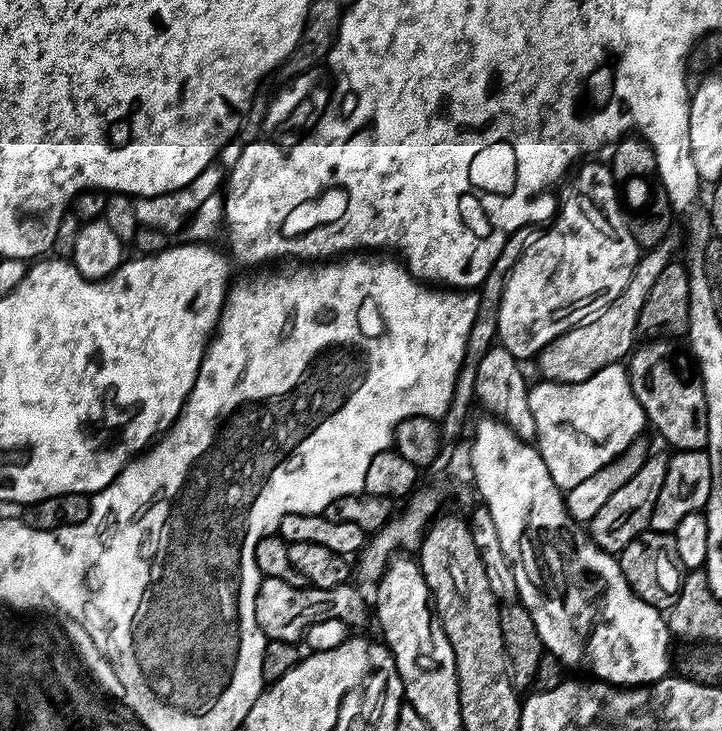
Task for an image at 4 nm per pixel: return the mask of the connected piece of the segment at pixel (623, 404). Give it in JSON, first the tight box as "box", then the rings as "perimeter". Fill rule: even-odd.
{"box":[529,363,646,490],"perimeter":[[[623,363],[611,364],[598,374],[586,378],[577,384],[555,384],[549,380],[536,382],[529,387],[530,414],[534,414],[536,427],[535,447],[540,449],[542,458],[561,490],[573,488],[580,483],[580,472],[576,472],[576,460],[584,468],[584,476],[592,476],[592,468],[602,470],[608,463],[620,457],[628,447],[635,445],[641,438],[640,431],[646,428],[646,417],[634,390],[630,386],[627,367]]]}

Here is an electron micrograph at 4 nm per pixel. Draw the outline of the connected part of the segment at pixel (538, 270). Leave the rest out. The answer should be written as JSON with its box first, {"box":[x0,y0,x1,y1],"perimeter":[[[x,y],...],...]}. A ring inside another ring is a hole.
{"box":[496,162,642,362],"perimeter":[[[592,162],[581,163],[575,169],[576,177],[574,172],[571,177],[572,185],[569,186],[564,200],[562,196],[559,201],[554,219],[525,252],[523,249],[517,255],[516,264],[505,282],[496,334],[499,343],[521,362],[527,362],[531,356],[532,359],[539,357],[541,350],[562,334],[566,334],[566,330],[585,323],[601,312],[607,304],[612,304],[614,298],[618,298],[618,294],[626,290],[626,282],[630,282],[636,261],[642,255],[640,245],[634,242],[628,229],[628,216],[622,207],[611,167],[607,163],[588,163]]]}

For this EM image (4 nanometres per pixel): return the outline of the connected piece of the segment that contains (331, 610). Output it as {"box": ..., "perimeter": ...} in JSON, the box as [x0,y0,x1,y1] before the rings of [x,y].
{"box":[256,576,366,641],"perimeter":[[[265,576],[261,579],[256,599],[256,617],[258,626],[269,640],[299,641],[312,624],[324,619],[342,619],[351,621],[366,607],[359,591],[351,583],[338,584],[334,588],[303,586],[295,588],[287,579]]]}

